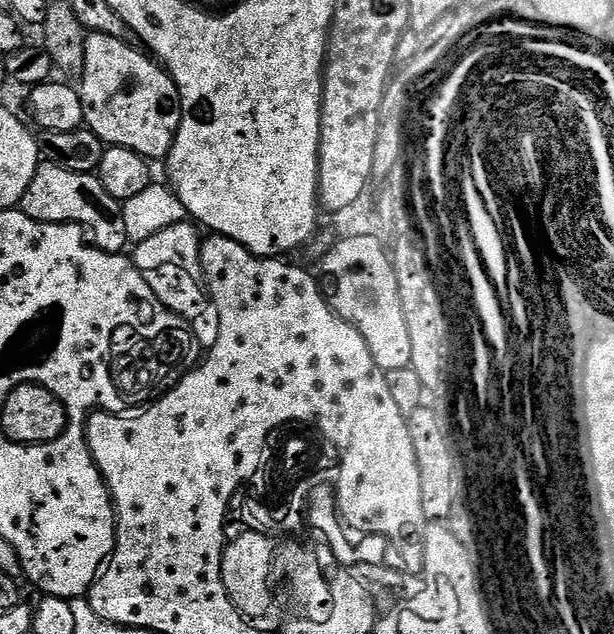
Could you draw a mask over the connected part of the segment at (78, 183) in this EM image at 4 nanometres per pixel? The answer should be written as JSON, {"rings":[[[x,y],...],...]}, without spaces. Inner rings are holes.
{"rings":[[[39,163],[32,178],[32,186],[22,199],[20,210],[28,218],[45,224],[80,224],[88,230],[93,243],[104,252],[121,253],[127,247],[122,204],[98,181],[97,175],[88,172],[64,170],[55,164]]]}

